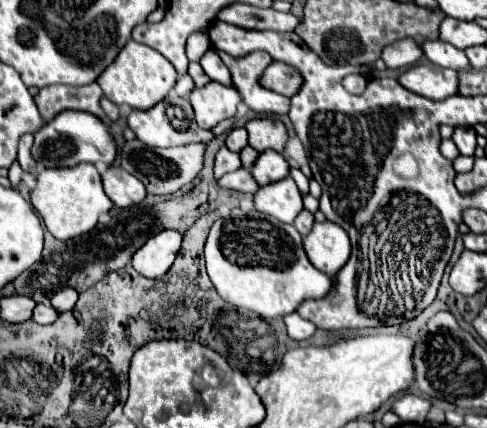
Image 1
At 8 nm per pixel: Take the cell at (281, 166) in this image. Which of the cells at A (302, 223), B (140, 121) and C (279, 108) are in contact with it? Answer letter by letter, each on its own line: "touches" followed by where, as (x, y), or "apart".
A: apart
B: apart
C: apart

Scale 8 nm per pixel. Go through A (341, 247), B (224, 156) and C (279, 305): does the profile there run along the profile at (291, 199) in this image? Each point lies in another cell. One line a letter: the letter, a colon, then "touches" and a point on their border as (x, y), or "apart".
A: apart
B: apart
C: touches (277, 219)

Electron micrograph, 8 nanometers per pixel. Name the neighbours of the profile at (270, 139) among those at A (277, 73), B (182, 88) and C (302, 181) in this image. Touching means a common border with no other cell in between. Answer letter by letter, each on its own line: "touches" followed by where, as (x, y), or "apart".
A: apart
B: apart
C: apart

